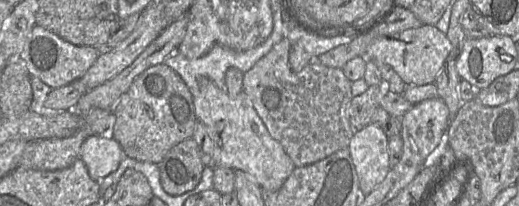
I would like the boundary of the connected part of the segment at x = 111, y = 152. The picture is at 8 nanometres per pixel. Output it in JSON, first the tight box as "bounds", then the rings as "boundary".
{"bounds":[79,134,123,181],"boundary":[[[91,134],[83,142],[79,158],[85,163],[90,176],[99,181],[116,171],[123,157],[122,147],[111,134]]]}

